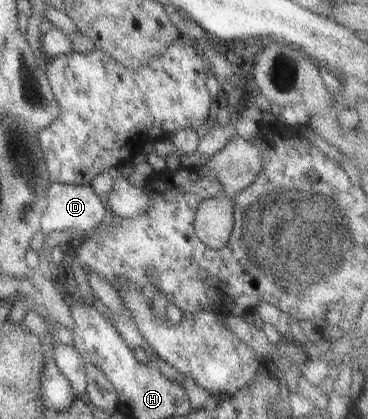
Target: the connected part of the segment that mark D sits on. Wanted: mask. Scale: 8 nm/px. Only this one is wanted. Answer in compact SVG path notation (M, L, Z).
M52 182L46 188L43 213L41 213L41 226L39 235L46 236L53 232L89 232L95 224L99 224L106 214L101 200L90 185L68 185Z

